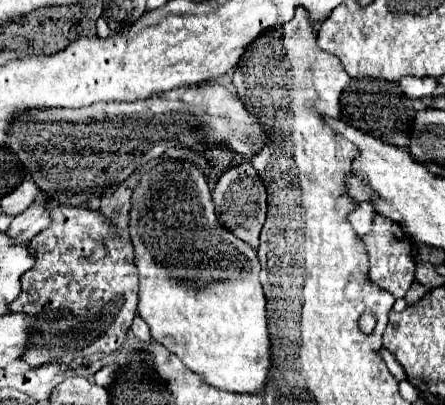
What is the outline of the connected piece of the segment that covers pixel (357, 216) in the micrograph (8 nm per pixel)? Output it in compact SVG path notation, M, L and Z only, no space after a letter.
M360 204L360 208L356 208L356 212L350 212L350 224L352 228L358 234L358 236L364 236L366 230L372 228L372 216L374 216L374 208L372 204Z

